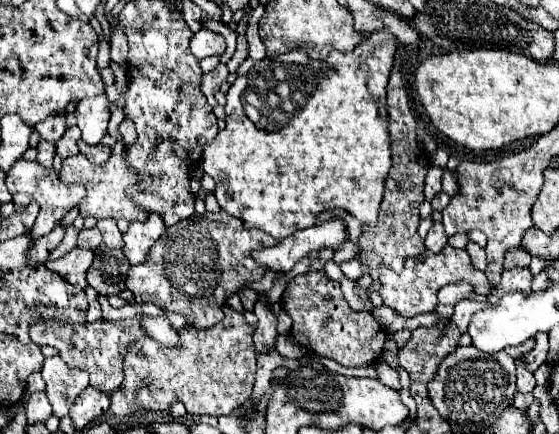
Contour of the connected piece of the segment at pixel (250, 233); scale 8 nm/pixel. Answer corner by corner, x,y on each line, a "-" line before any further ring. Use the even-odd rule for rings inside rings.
203,212
167,228
165,234
149,250
143,264
131,266
125,286
133,292
137,304
155,302
169,304
169,312
185,314
195,328
209,328
221,322
225,300
239,290
245,280
259,280
265,270
249,256
251,250
261,250
277,242
261,230
247,230
239,218
225,214

